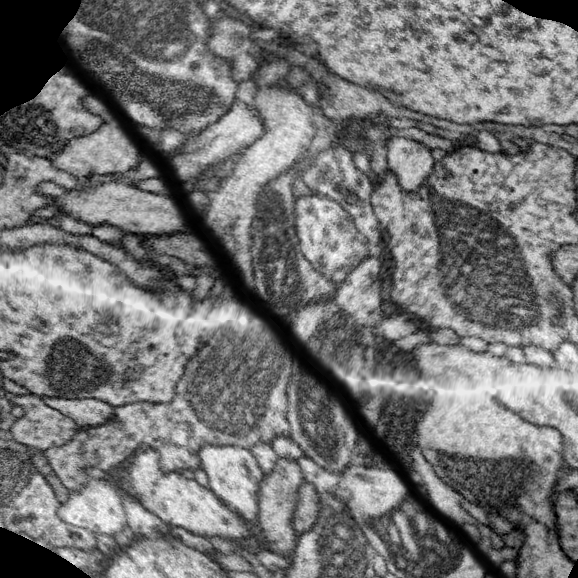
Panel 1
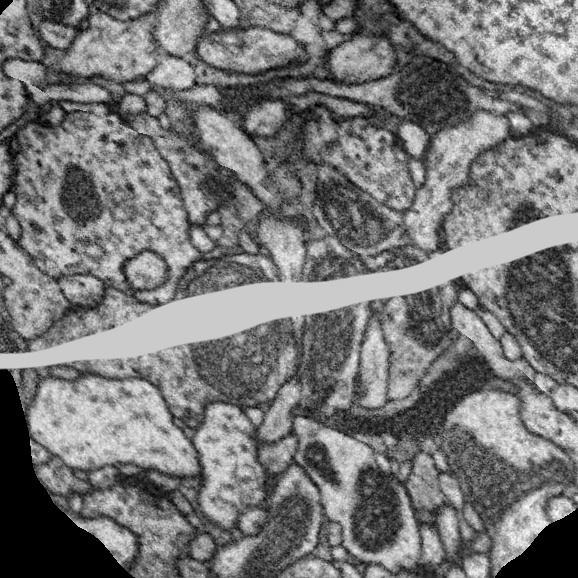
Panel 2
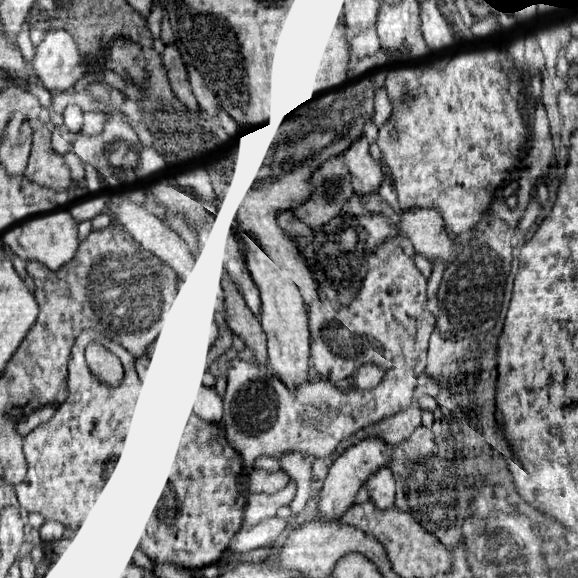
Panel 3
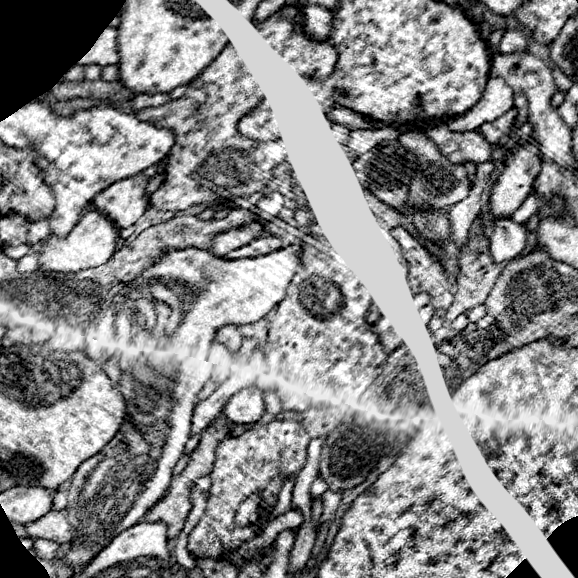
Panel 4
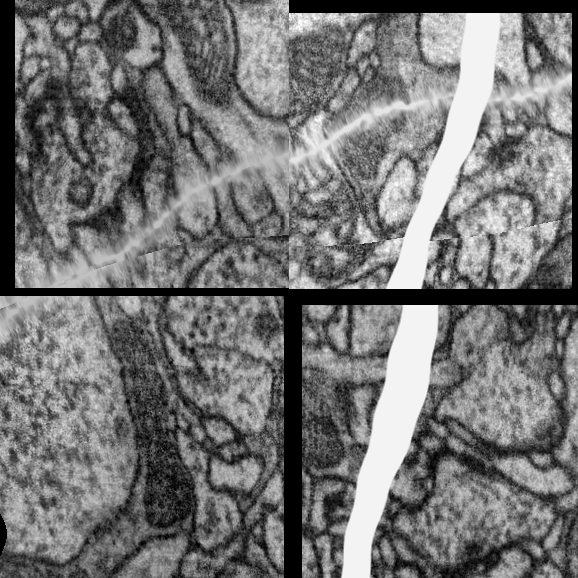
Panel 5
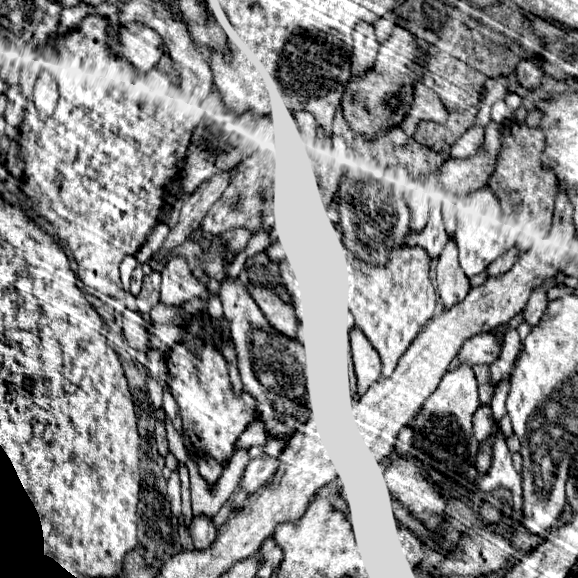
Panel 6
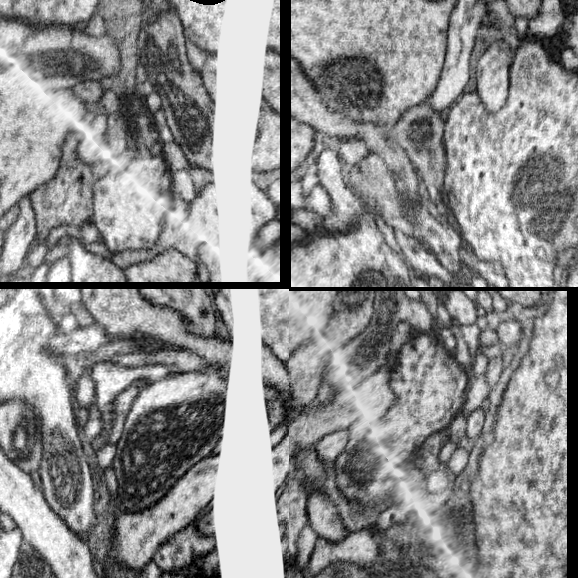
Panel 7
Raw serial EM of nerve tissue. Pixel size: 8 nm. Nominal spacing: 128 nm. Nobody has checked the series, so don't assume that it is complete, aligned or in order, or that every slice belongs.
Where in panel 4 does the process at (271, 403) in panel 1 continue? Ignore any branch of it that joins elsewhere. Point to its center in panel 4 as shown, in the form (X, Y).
(209, 158)

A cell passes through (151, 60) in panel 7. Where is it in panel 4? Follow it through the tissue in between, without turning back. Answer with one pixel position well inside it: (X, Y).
(15, 335)

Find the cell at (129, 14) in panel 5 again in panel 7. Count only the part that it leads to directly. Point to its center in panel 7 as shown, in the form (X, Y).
(493, 69)

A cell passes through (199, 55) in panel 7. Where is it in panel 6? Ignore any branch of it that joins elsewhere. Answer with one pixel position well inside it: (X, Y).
(385, 27)

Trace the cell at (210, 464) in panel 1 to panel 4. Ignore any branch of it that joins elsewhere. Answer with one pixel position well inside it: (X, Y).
(84, 154)

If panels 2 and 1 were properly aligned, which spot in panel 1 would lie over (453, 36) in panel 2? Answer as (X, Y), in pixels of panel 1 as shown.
(358, 75)

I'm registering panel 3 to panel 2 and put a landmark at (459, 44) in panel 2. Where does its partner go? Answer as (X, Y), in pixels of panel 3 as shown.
(526, 303)

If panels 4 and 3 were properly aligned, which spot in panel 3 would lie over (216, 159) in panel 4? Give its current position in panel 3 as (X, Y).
(111, 298)

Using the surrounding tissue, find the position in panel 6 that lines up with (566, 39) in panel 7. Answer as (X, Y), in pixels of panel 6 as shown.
(73, 10)

